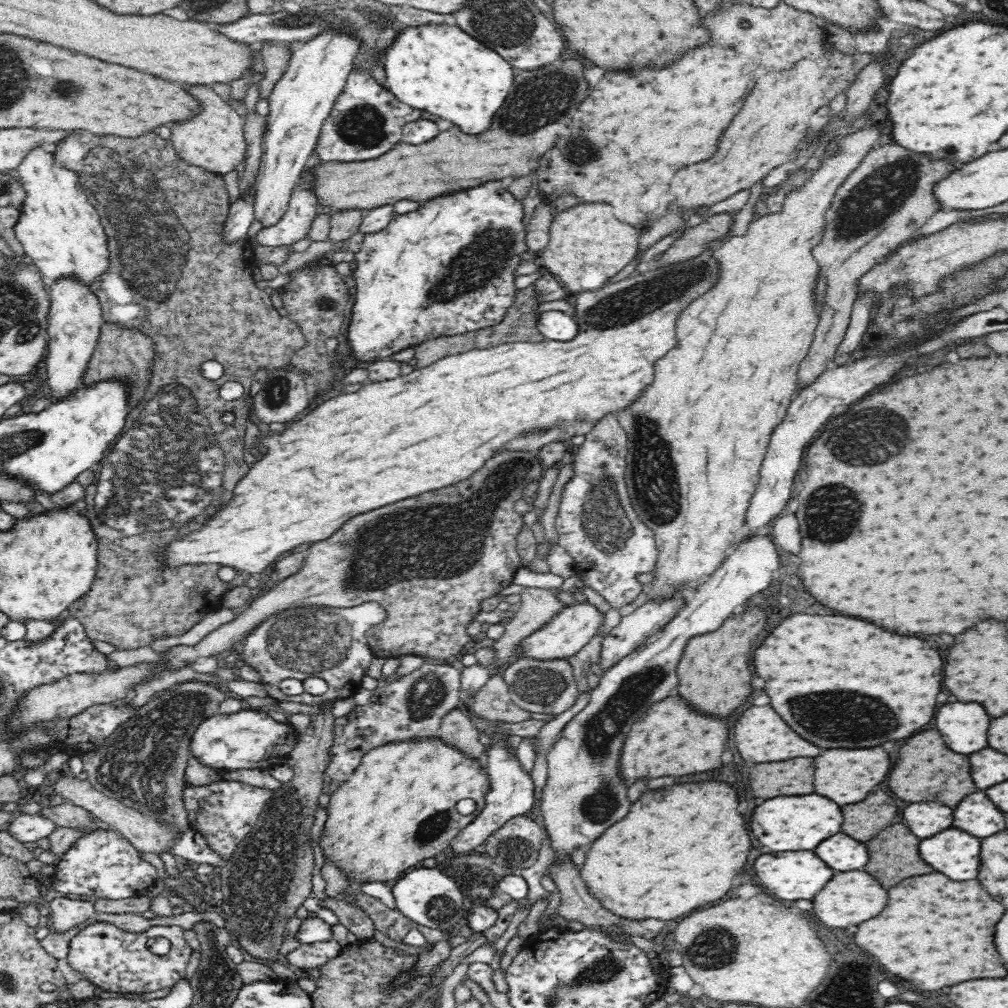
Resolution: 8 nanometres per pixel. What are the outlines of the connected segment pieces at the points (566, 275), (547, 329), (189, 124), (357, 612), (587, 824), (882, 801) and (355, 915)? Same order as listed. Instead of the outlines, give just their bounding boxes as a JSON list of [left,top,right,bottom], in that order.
[[538,202,638,294],[538,310,578,342],[170,86,247,177],[242,601,386,706],[541,532,778,860],[842,792,898,842],[322,897,377,943]]

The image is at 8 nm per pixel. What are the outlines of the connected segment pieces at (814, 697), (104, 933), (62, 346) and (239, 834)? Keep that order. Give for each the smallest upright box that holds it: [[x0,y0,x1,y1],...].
[[754,614,942,748],[66,923,192,995],[43,275,105,400],[182,778,272,863]]

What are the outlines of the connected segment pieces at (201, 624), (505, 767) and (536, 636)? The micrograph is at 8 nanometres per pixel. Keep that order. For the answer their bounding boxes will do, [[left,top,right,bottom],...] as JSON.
[[152,608,237,652],[449,738,534,856],[515,602,603,661]]

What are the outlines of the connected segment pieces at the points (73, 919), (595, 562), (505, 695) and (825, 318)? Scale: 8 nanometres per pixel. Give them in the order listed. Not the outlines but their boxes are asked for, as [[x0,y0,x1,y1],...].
[[50,895,97,932],[555,412,659,610],[469,674,532,722],[795,142,960,396]]

